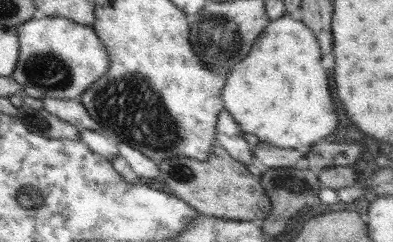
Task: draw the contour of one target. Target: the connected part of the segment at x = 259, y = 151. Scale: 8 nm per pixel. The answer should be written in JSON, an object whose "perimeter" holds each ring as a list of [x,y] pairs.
{"perimeter":[[[260,142],[252,151],[256,163],[264,170],[268,170],[277,167],[301,166],[306,148],[283,148]]]}

